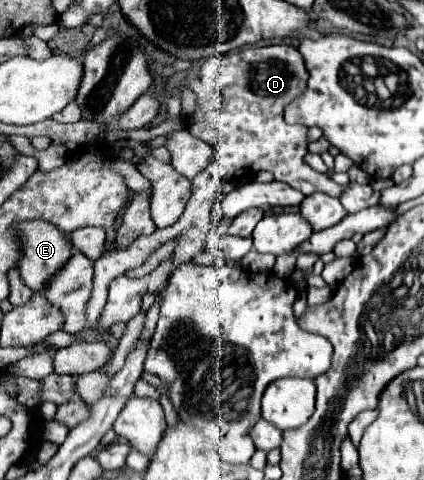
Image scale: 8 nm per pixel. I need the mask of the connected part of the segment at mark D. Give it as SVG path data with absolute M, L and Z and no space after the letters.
M275 44L263 48L241 48L211 58L211 64L213 64L213 78L215 78L213 92L207 96L203 104L195 108L193 116L189 118L187 130L199 140L205 140L215 148L213 162L193 180L193 196L187 202L185 214L177 224L165 230L155 230L151 236L139 238L139 242L131 244L127 250L111 250L109 254L101 256L95 262L93 296L87 304L87 326L97 324L107 300L109 282L113 278L125 274L131 268L141 266L151 252L155 252L161 244L173 240L187 228L209 226L213 204L221 198L219 196L221 182L229 182L235 178L253 178L257 172L267 170L279 182L293 186L305 196L313 192L325 192L329 196L339 198L343 190L347 190L347 186L335 184L331 182L329 176L319 174L311 166L307 166L307 162L303 160L305 154L309 152L307 128L301 124L289 126L283 120L285 106L291 104L299 94L303 94L309 80L305 60L295 46Z

